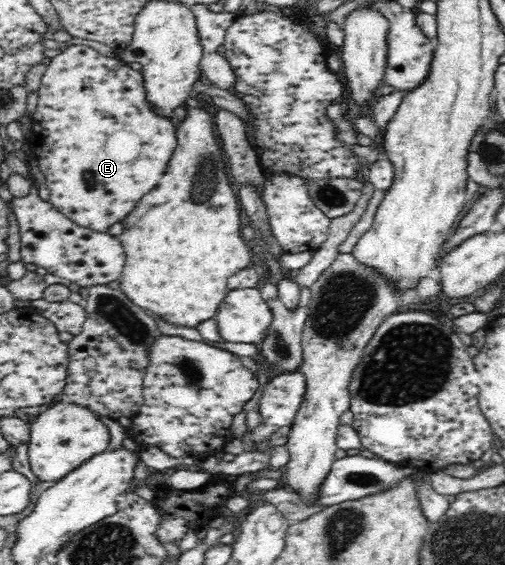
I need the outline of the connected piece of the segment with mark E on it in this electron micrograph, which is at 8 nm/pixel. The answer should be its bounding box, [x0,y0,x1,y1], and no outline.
[28,45,176,233]

